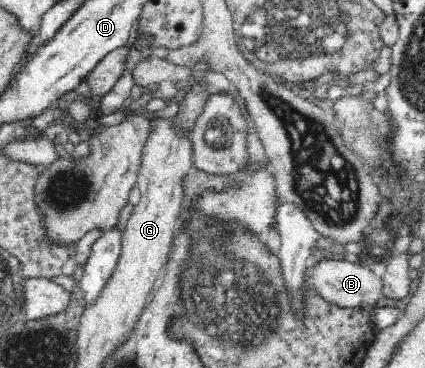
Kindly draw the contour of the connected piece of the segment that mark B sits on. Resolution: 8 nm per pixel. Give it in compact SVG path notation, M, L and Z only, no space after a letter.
M335 259L320 260L305 269L304 276L309 279L309 285L326 300L340 307L364 307L373 305L383 295L383 279L373 273L369 265L350 263Z

